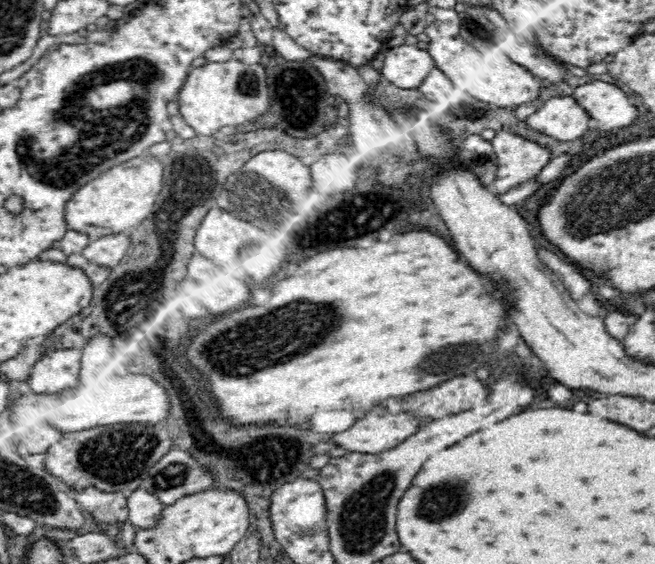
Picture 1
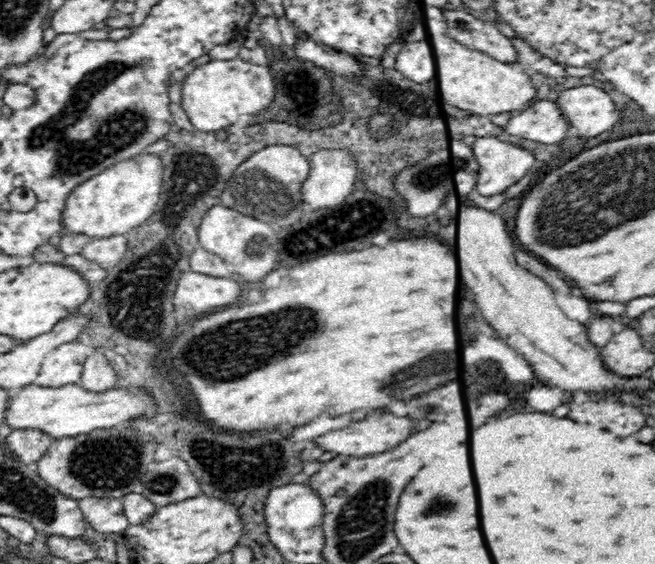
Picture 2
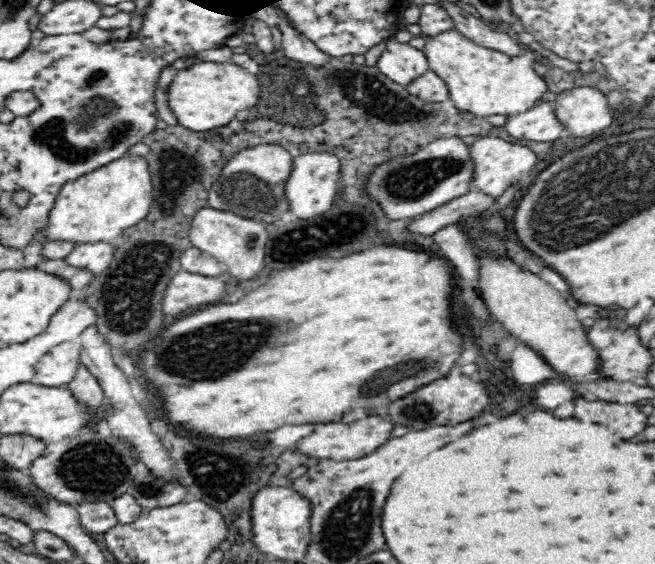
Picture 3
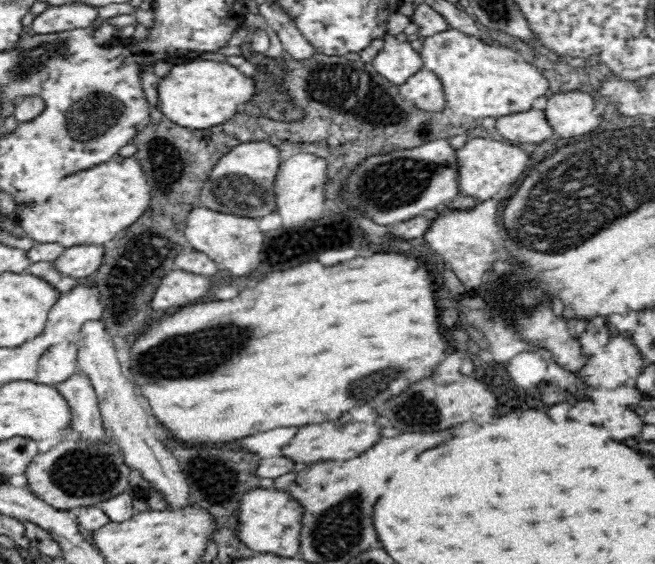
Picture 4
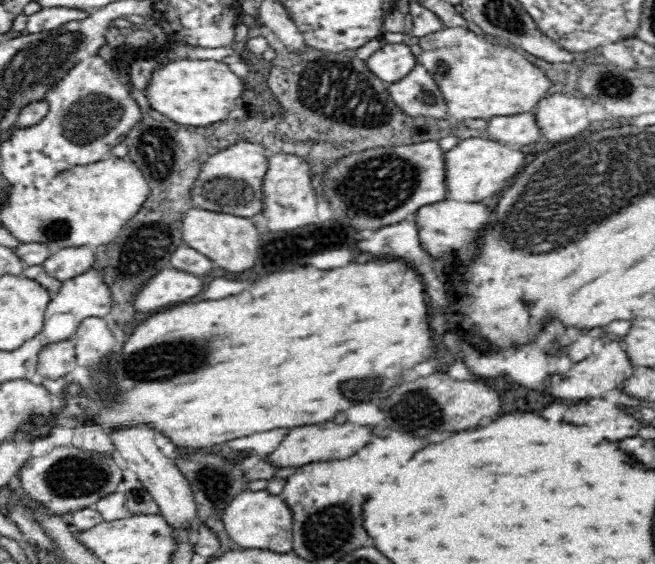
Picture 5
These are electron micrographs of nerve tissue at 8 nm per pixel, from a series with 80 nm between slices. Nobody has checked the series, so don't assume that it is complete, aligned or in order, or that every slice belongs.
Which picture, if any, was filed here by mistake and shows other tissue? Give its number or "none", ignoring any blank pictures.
none

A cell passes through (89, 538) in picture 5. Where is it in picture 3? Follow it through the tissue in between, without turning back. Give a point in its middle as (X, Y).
(160, 542)

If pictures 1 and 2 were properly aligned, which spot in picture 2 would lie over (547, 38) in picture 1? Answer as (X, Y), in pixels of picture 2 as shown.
(539, 42)

